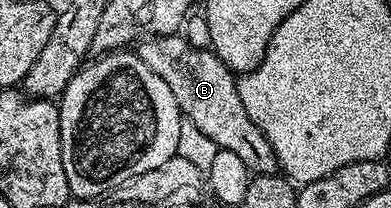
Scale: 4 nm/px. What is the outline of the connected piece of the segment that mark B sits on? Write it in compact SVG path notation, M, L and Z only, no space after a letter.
M181 33L156 34L141 39L137 43L136 53L140 60L144 60L144 64L148 64L148 68L152 68L152 72L156 72L156 76L160 76L160 80L164 80L164 84L168 84L172 96L176 96L176 104L182 109L183 119L204 132L204 135L215 142L219 150L227 149L228 152L237 155L254 174L279 173L280 167L276 160L276 152L272 152L272 144L268 144L260 128L256 128L248 112L244 112L244 104L240 104L235 71L229 70L213 49L193 46Z

